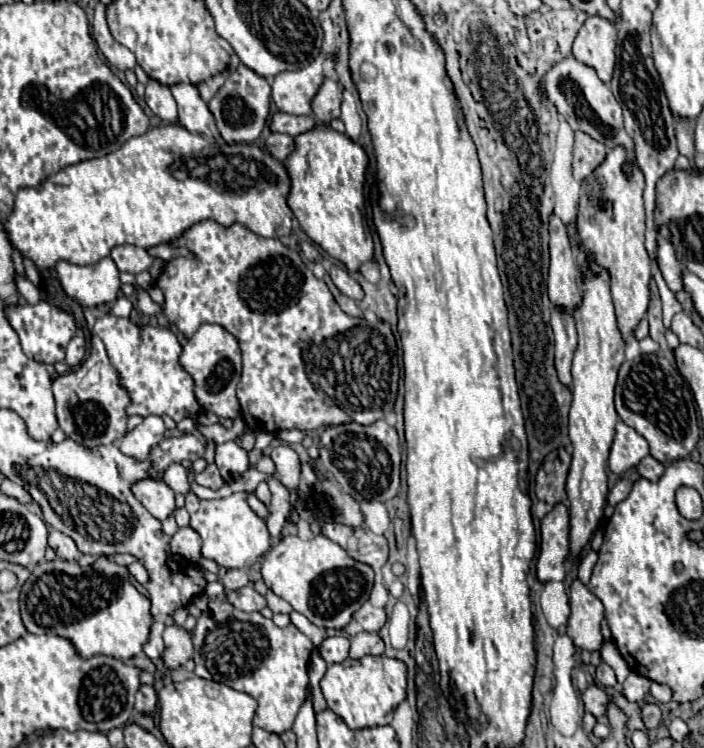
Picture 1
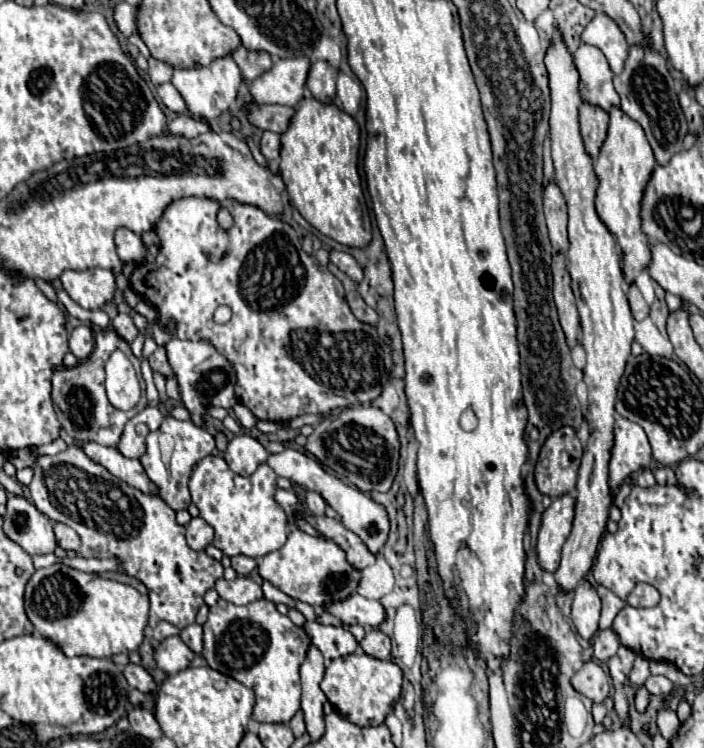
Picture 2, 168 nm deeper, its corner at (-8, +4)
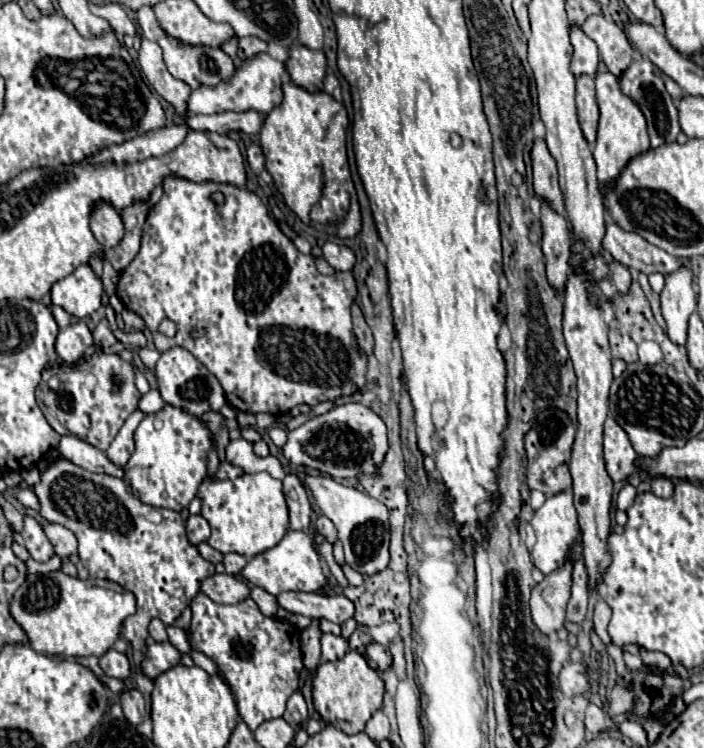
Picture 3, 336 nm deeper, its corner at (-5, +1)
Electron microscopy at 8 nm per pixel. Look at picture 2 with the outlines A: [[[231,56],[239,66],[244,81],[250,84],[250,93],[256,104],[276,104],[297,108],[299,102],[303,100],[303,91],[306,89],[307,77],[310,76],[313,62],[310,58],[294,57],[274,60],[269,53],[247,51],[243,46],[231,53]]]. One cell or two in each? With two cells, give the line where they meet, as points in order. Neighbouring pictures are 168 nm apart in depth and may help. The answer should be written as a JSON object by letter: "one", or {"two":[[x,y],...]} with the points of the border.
{"A":{"two":[[274,60],[268,70],[249,83]]}}

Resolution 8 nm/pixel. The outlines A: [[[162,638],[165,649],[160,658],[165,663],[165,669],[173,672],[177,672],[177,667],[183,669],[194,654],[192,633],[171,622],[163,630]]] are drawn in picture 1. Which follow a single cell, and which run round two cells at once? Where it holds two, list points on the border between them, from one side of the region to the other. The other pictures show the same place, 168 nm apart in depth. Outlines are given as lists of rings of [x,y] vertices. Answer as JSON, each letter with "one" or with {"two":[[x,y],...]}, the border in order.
{"A":"one"}

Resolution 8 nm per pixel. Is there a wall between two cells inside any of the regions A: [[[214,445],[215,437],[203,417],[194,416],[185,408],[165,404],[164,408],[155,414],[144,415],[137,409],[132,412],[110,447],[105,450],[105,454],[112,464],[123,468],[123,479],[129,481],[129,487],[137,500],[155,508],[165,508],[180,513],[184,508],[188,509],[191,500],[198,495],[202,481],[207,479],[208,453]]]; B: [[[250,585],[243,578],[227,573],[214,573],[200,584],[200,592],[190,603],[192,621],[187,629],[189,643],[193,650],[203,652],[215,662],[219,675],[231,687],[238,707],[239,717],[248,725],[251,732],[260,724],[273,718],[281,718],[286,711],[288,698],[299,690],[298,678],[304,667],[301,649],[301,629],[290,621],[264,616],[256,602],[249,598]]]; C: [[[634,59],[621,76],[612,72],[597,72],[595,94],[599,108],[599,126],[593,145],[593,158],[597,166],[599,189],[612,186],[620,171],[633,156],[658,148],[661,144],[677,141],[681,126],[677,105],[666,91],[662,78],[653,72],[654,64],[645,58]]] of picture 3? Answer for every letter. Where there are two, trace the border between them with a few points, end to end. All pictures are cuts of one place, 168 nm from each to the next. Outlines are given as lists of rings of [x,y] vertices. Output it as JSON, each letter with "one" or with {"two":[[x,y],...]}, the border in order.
{"A":{"two":[[145,415],[132,432],[132,451],[123,467]]},"B":{"two":[[200,592],[205,593],[217,603],[222,604],[236,603],[241,599],[248,598]]},"C":{"two":[[619,76],[618,81],[621,89],[637,104],[646,120],[646,130],[650,146]]}}

